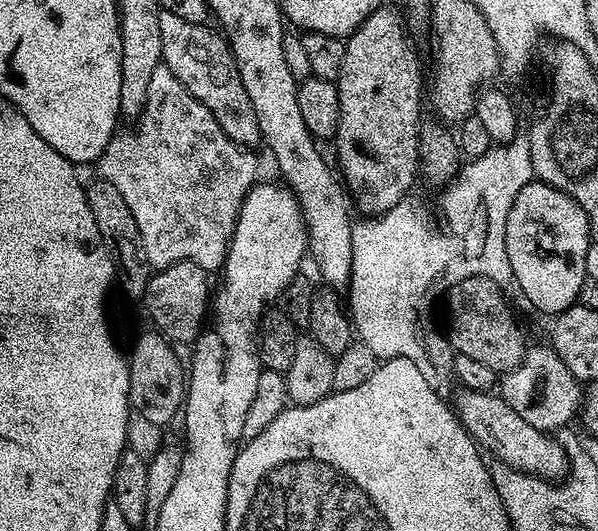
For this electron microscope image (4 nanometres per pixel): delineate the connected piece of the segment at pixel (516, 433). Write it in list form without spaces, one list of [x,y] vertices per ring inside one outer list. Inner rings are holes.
[[[461,390],[457,396],[457,404],[455,403],[455,411],[469,435],[490,457],[497,456],[493,458],[500,463],[554,482],[560,481],[568,473],[569,456],[560,441],[550,433],[535,430],[535,426],[523,422],[523,418],[519,418],[519,414],[515,414],[515,410],[511,410],[509,403],[501,399],[500,395],[493,392]]]

